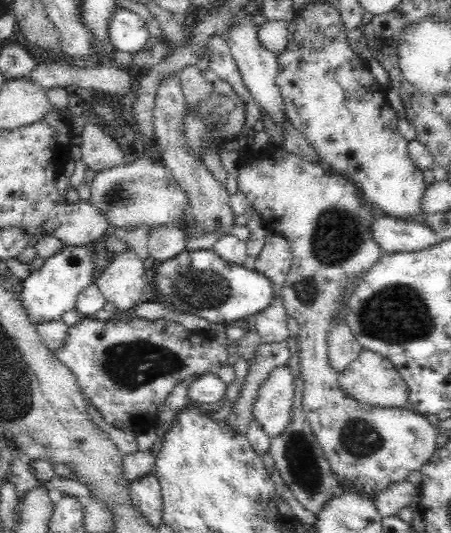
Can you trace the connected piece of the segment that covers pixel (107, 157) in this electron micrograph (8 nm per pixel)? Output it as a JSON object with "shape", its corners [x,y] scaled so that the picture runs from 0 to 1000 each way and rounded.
{"shape":[[[193,231],[175,257],[180,298],[197,319],[220,325],[277,306],[277,287],[228,236]]]}

